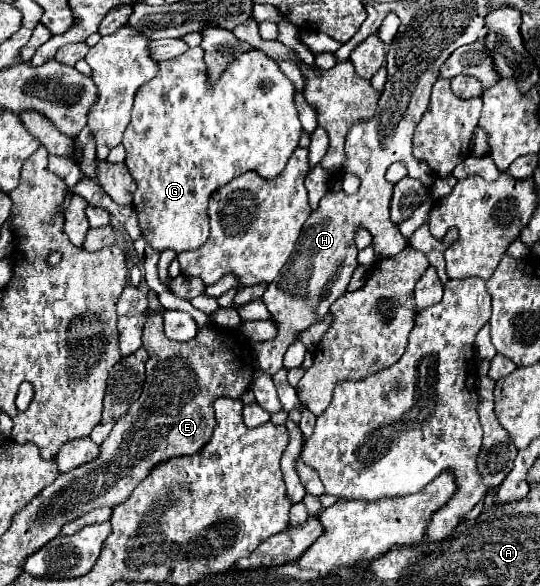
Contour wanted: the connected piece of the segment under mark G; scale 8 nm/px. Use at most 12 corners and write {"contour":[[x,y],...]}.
{"contour":[[150,43],[124,131],[142,237],[208,239],[208,199],[274,179],[294,85],[262,51],[210,83],[202,47]]}

